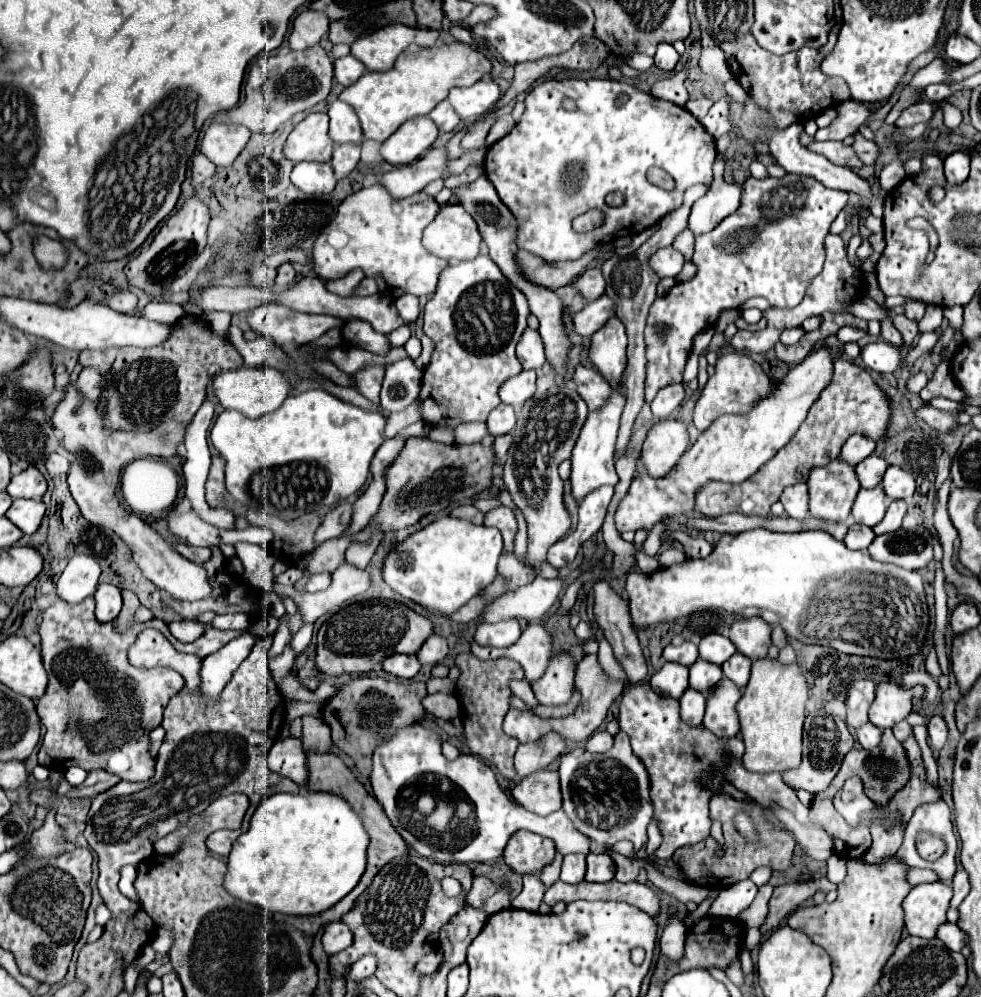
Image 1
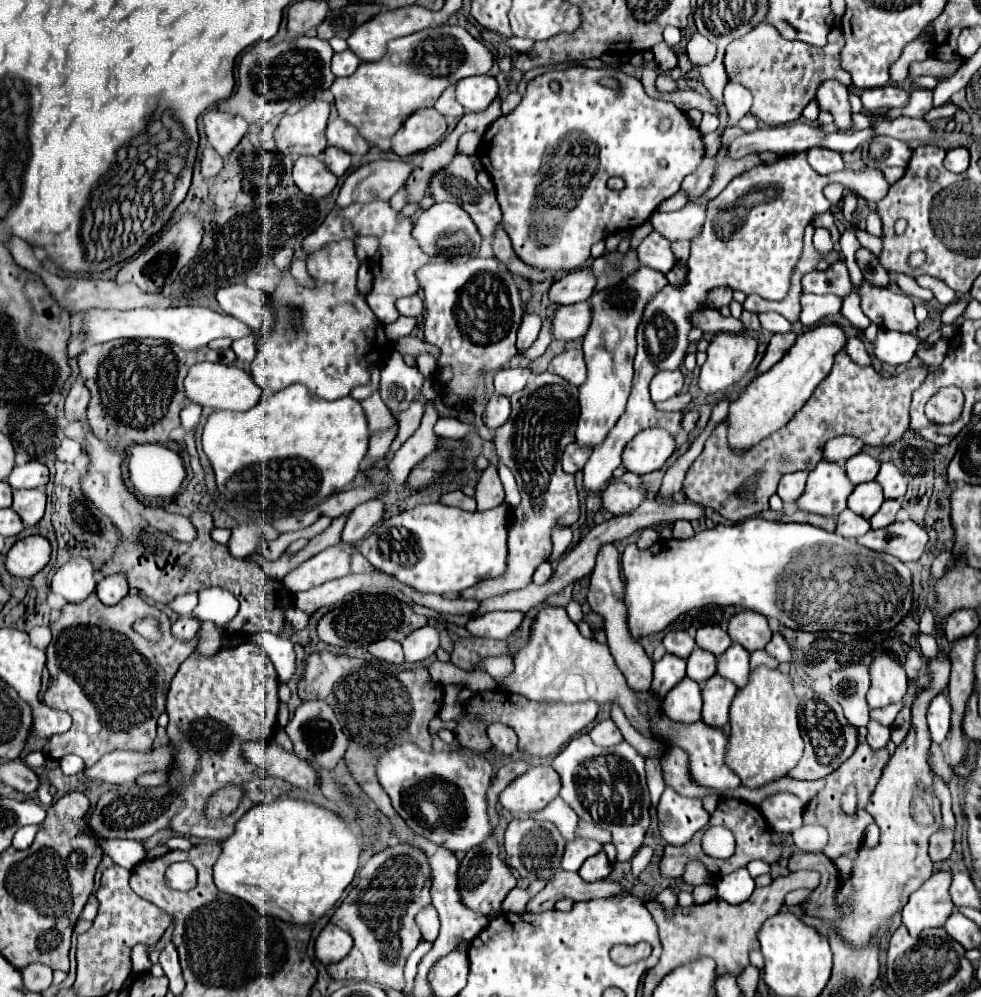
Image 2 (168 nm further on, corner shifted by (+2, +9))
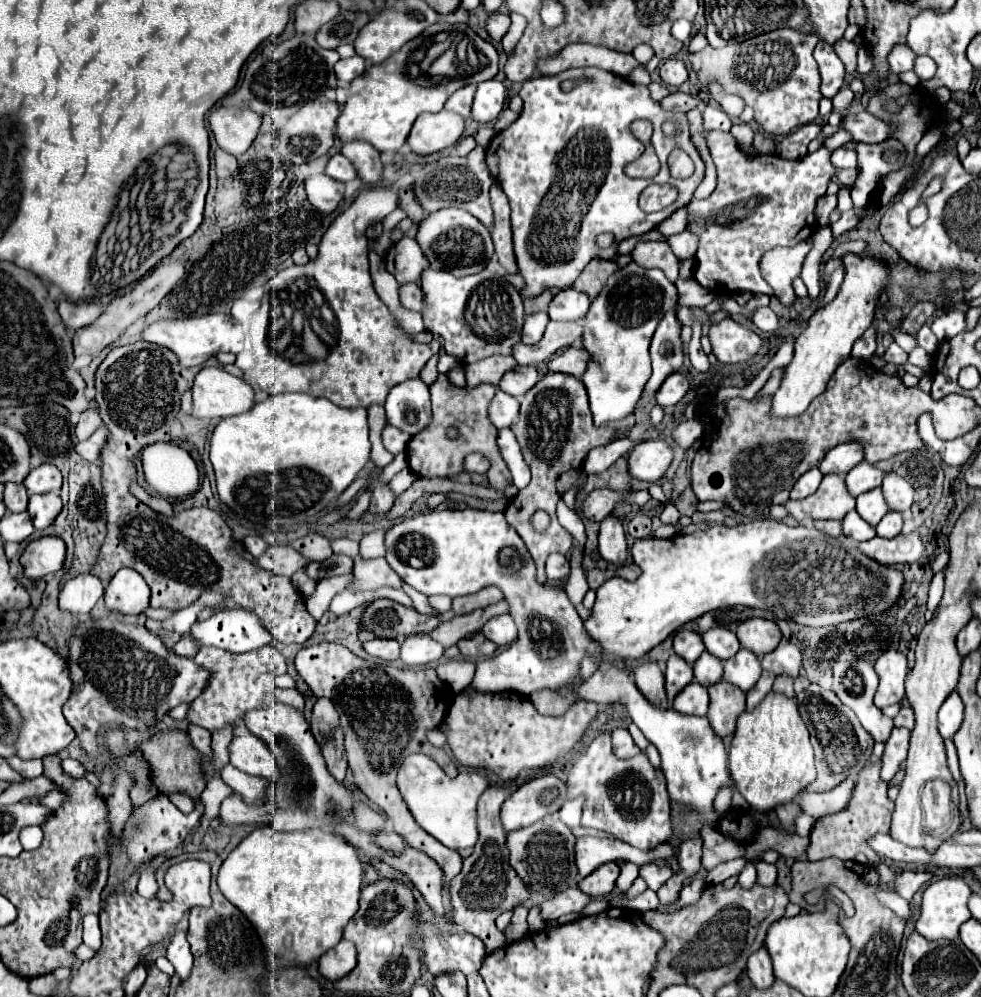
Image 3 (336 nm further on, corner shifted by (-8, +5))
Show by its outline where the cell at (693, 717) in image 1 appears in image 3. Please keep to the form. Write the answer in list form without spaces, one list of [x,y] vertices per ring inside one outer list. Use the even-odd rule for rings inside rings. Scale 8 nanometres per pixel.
[[[697,681],[689,683],[689,687],[685,687],[685,691],[681,691],[681,695],[677,695],[677,699],[673,701],[673,709],[683,713],[683,715],[707,715],[707,707],[709,707],[709,695],[707,695],[707,687],[699,685]]]

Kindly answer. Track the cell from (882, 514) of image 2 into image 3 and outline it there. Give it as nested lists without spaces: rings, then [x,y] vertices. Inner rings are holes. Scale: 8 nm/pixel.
[[[889,511],[889,513],[879,521],[879,525],[875,527],[875,531],[877,531],[879,537],[895,537],[895,535],[901,533],[901,525],[903,525],[901,513]]]

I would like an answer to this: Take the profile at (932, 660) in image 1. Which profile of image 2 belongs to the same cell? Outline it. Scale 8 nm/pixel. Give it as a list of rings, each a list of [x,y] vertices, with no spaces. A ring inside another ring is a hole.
[[[925,609],[925,613],[923,613],[921,623],[919,623],[919,629],[921,629],[921,633],[925,633],[925,635],[933,635],[933,633],[935,633],[935,619],[933,619],[933,615],[931,615],[929,609]]]

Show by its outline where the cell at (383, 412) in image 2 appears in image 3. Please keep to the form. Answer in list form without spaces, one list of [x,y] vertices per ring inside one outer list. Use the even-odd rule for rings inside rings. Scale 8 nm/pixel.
[[[385,425],[385,429],[383,429],[383,445],[391,455],[405,453],[409,439],[411,439],[409,435],[405,435],[403,431],[397,431],[393,425]]]

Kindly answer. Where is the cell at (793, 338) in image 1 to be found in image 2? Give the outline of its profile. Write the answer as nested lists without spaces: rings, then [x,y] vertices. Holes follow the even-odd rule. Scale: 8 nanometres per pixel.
[[[759,313],[759,321],[761,321],[763,329],[767,329],[771,333],[789,333],[791,331],[791,323],[779,313]]]

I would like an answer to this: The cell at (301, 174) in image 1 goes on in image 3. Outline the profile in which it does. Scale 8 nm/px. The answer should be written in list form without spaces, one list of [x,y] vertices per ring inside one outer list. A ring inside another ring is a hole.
[[[327,175],[309,177],[305,181],[305,189],[307,189],[309,203],[321,213],[335,211],[339,201],[343,199],[343,193],[345,193],[345,185],[327,177]]]

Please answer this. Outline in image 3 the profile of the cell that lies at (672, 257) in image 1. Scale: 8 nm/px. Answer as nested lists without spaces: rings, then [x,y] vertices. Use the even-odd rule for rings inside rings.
[[[639,241],[635,249],[631,251],[631,257],[635,263],[641,263],[641,267],[657,267],[665,271],[667,279],[671,283],[677,281],[679,275],[679,259],[673,255],[671,247],[663,241],[653,241],[653,243],[643,243]]]

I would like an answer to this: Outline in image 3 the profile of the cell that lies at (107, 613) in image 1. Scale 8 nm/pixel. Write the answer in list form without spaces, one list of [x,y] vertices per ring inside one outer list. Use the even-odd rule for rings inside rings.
[[[119,569],[105,589],[105,605],[125,615],[139,615],[149,607],[149,585],[133,569]]]

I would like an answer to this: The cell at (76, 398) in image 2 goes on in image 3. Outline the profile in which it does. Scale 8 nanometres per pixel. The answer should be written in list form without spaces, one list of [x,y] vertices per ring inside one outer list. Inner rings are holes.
[[[89,409],[85,413],[81,413],[79,423],[77,423],[77,439],[89,439],[99,427],[101,427],[101,417],[97,409]]]

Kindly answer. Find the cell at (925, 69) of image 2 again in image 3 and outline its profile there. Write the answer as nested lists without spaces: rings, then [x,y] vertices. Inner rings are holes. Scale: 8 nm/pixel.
[[[917,57],[915,59],[915,67],[913,67],[913,71],[917,73],[917,77],[921,79],[921,81],[925,81],[925,79],[931,79],[933,75],[935,75],[935,69],[937,69],[937,65],[935,65],[935,61],[931,59],[931,57]]]

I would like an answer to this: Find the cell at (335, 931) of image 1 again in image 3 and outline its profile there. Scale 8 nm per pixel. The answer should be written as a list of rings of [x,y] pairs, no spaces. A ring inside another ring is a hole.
[[[341,939],[337,947],[329,949],[319,959],[319,973],[329,981],[337,981],[345,977],[349,971],[353,971],[355,965],[357,965],[357,949],[353,947],[353,943]]]

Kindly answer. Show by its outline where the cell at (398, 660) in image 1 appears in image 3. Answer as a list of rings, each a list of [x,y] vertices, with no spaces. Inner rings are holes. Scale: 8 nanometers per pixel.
[[[373,639],[373,641],[365,641],[363,649],[371,657],[379,657],[379,659],[385,659],[385,661],[395,661],[395,659],[399,659],[401,645],[395,639]]]

